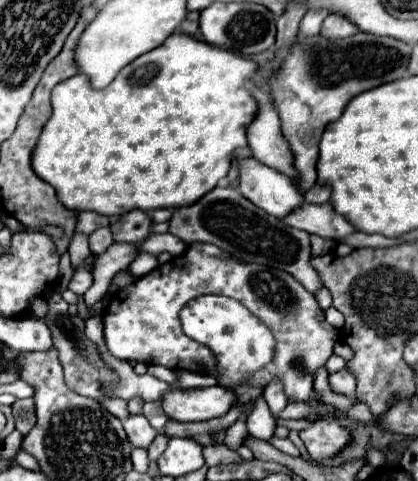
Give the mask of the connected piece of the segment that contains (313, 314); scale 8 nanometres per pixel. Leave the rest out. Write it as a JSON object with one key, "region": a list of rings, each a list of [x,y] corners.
{"region":[[[192,243],[180,257],[158,265],[148,275],[134,279],[130,287],[120,289],[102,313],[108,351],[124,361],[144,361],[168,369],[210,373],[214,369],[214,355],[208,347],[184,335],[180,325],[180,309],[190,299],[204,293],[238,299],[274,333],[278,341],[276,355],[270,365],[254,375],[252,385],[264,387],[274,377],[280,377],[288,401],[308,401],[312,397],[314,371],[326,365],[338,339],[338,331],[324,321],[324,313],[314,295],[308,293],[290,273],[238,261],[216,245]]]}

